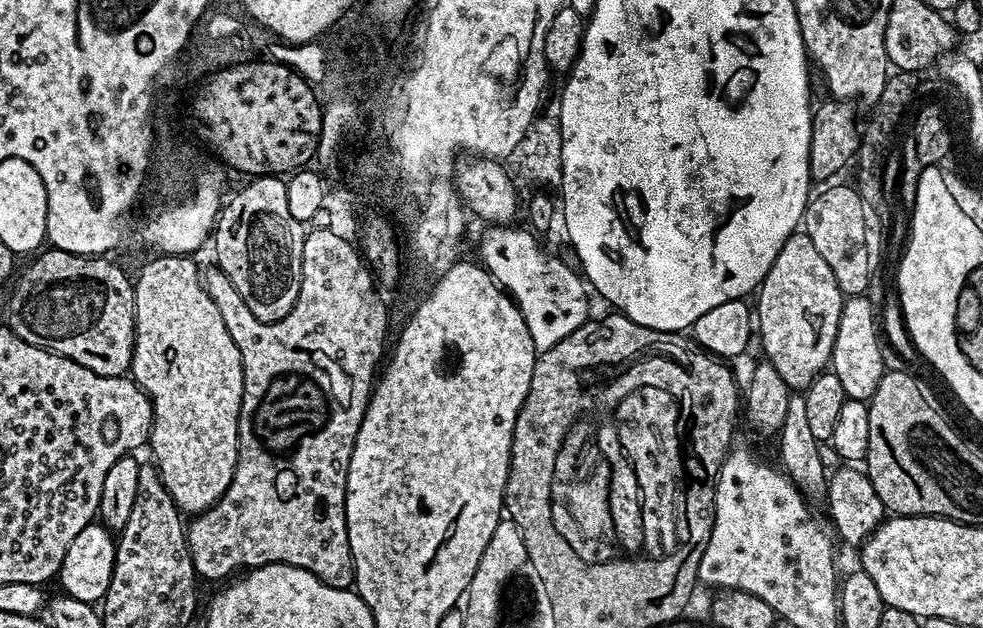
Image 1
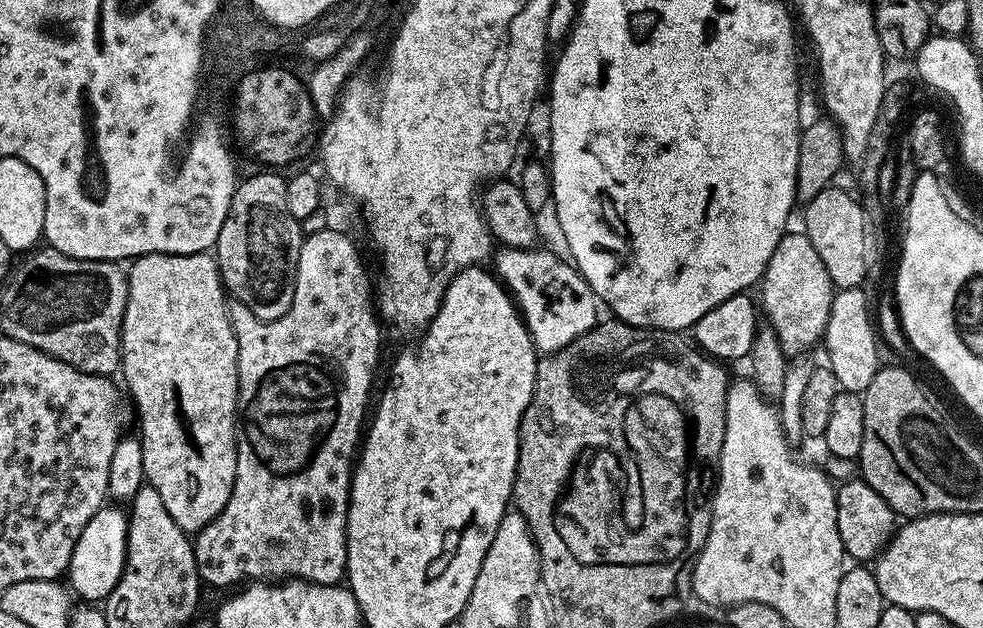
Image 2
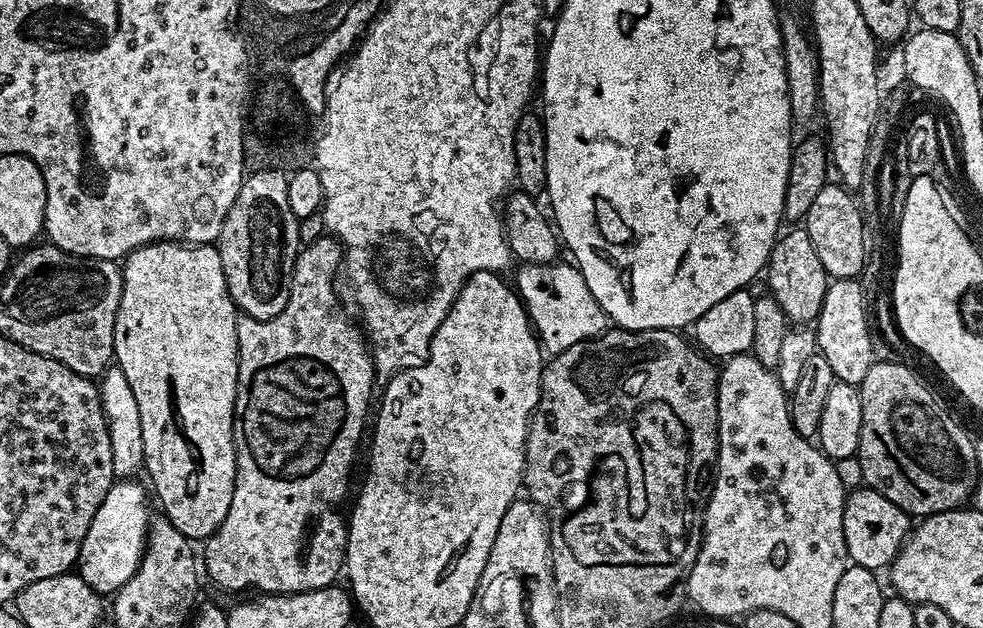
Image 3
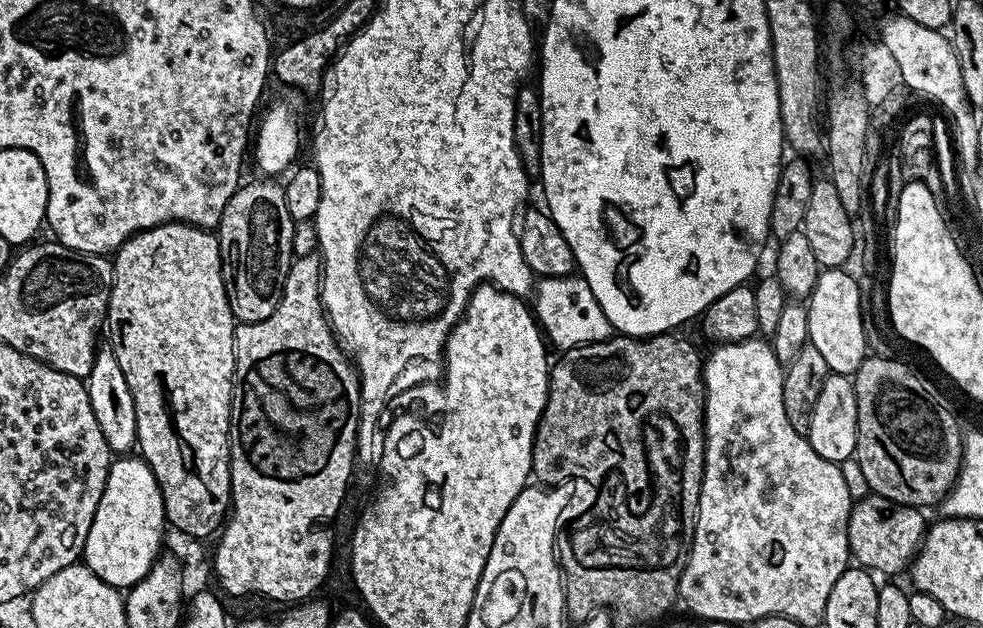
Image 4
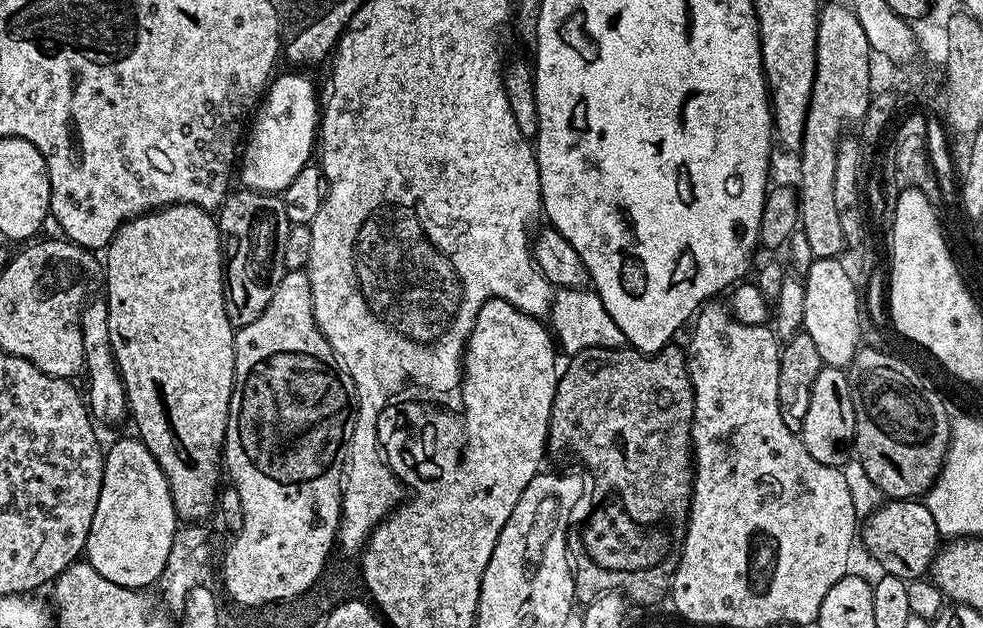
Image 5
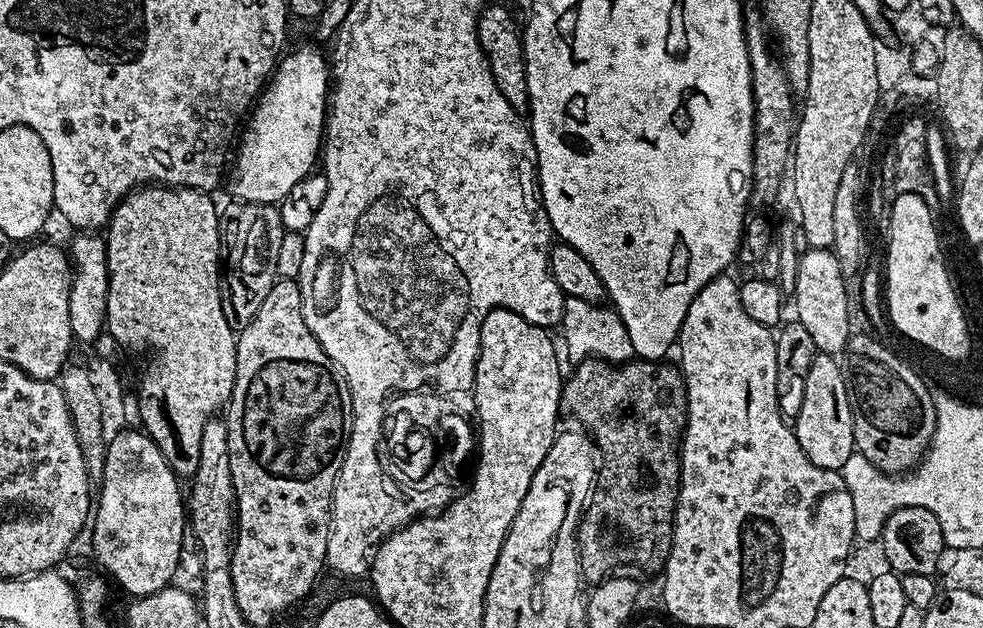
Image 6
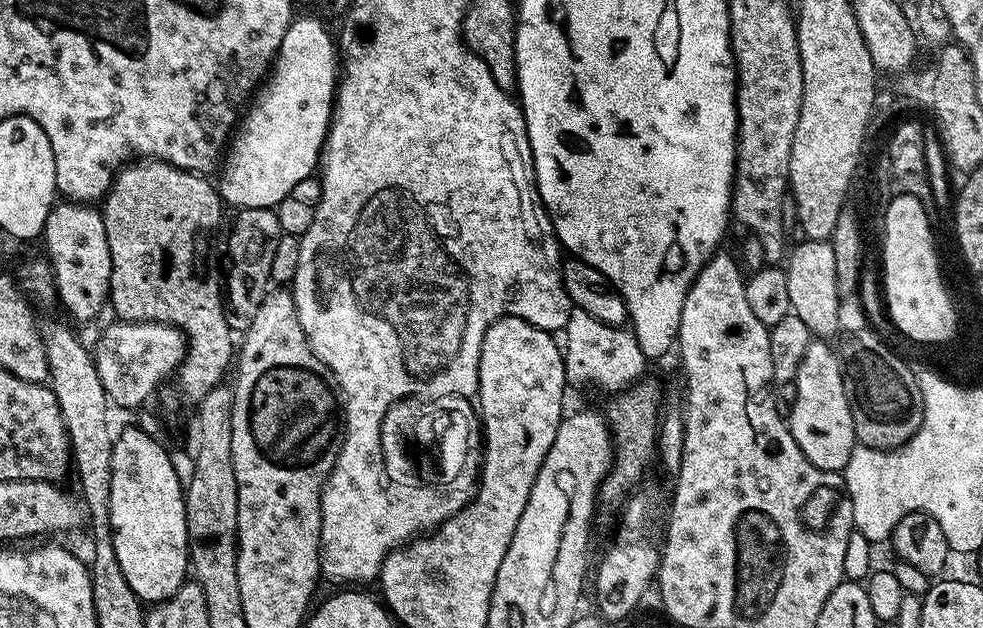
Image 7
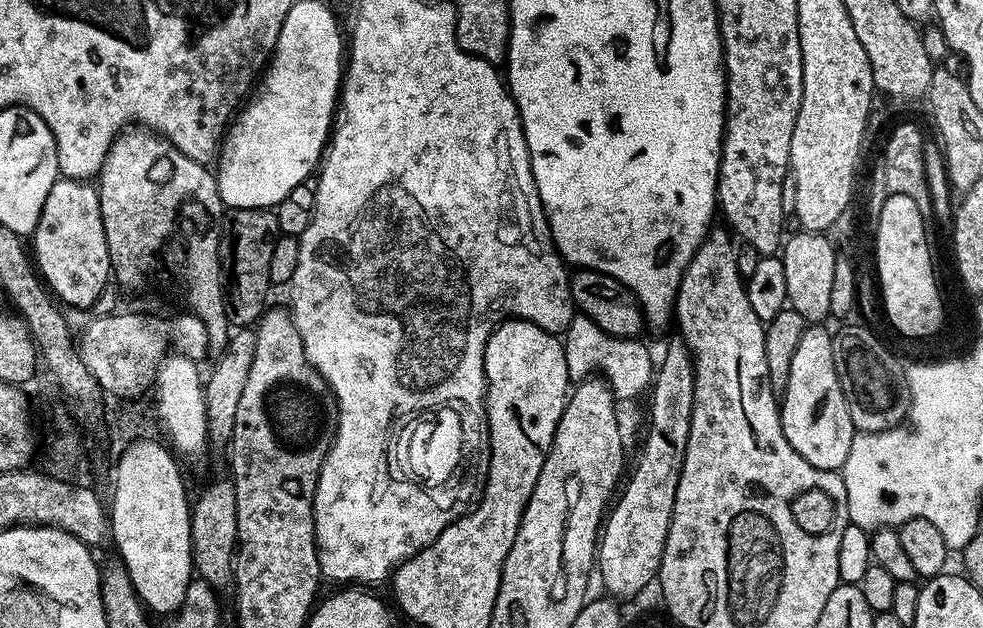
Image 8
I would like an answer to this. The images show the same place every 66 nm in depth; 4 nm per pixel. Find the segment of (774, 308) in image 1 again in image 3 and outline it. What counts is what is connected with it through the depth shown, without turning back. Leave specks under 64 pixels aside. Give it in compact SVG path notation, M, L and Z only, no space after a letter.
M789 228L792 229L789 232L787 229L772 247L772 256L766 265L767 291L776 299L778 306L782 306L782 310L793 325L804 326L815 321L816 315L819 314L830 277L818 259L818 253L814 251L814 242L810 242L807 228Z

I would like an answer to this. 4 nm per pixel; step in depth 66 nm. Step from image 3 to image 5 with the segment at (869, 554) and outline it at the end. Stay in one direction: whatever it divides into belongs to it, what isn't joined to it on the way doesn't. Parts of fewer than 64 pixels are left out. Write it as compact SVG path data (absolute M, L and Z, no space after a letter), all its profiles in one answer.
M885 499L875 508L862 524L862 544L864 548L884 567L883 571L899 580L911 582L927 577L932 562L942 544L934 514L919 499Z

